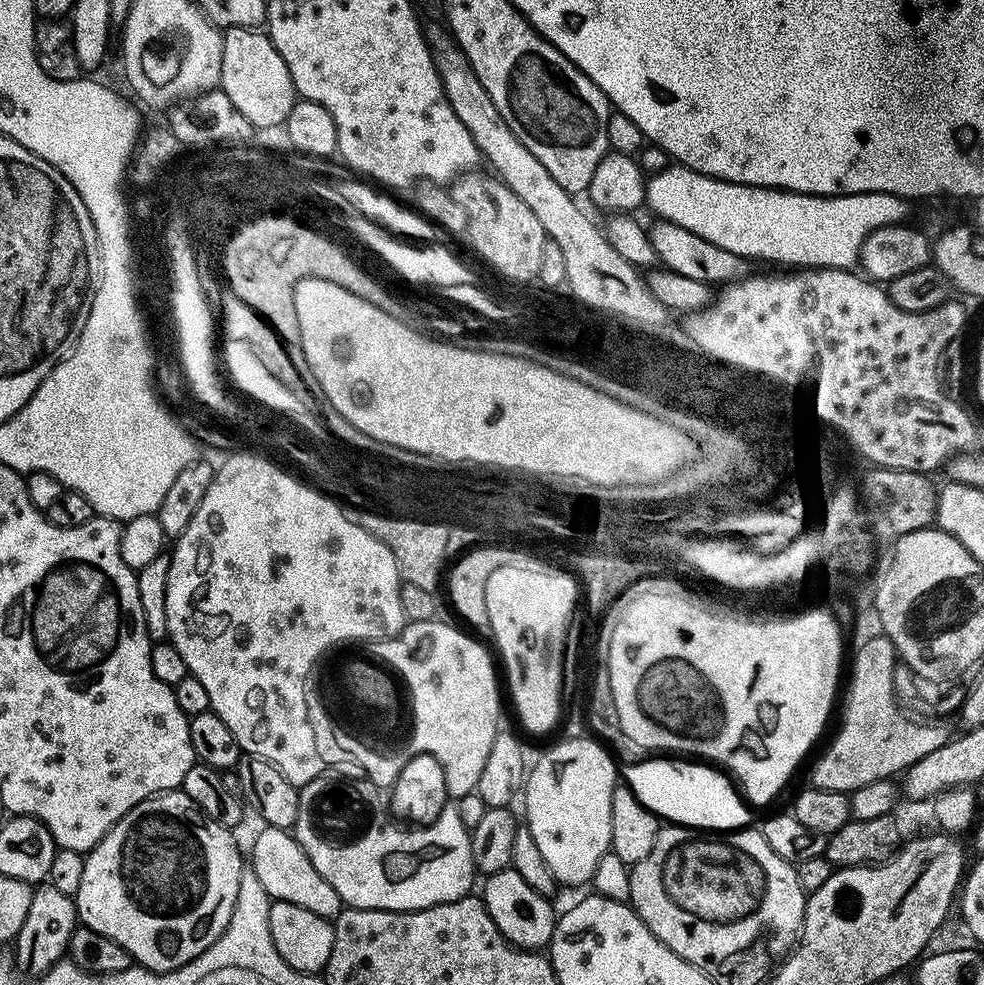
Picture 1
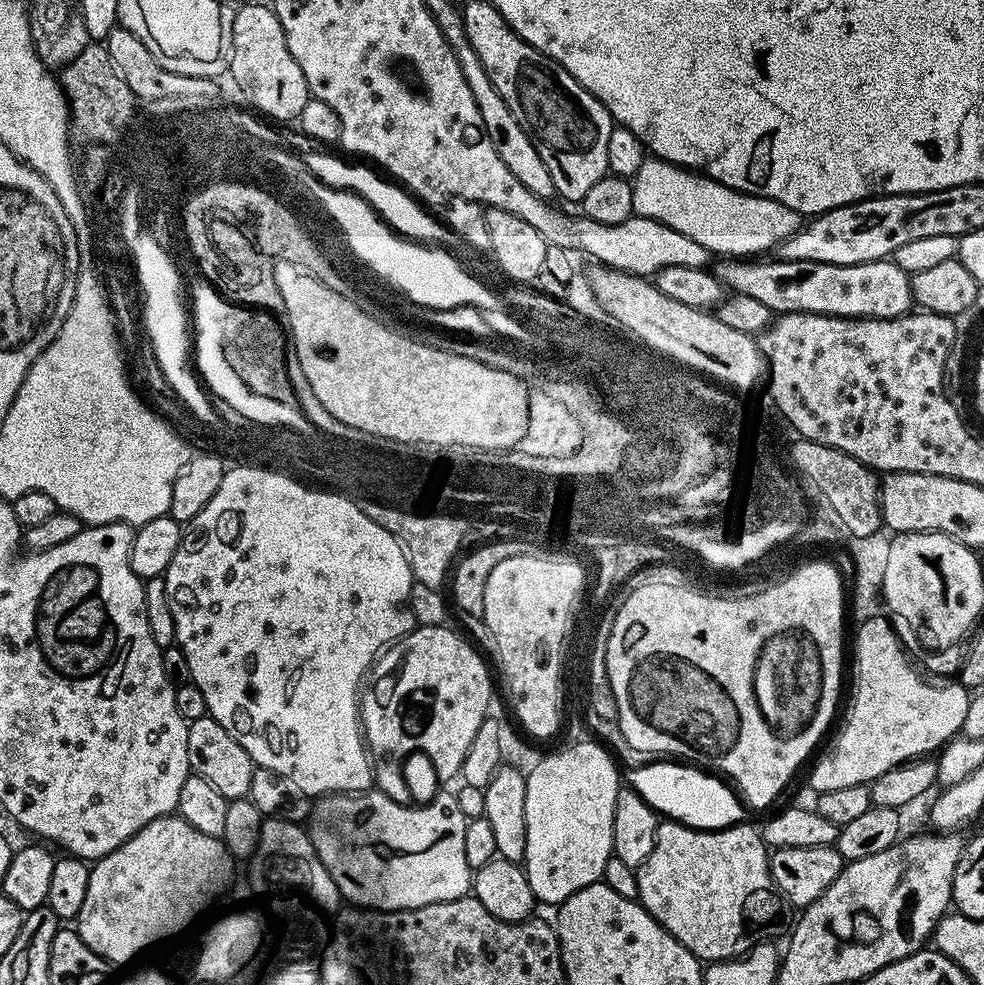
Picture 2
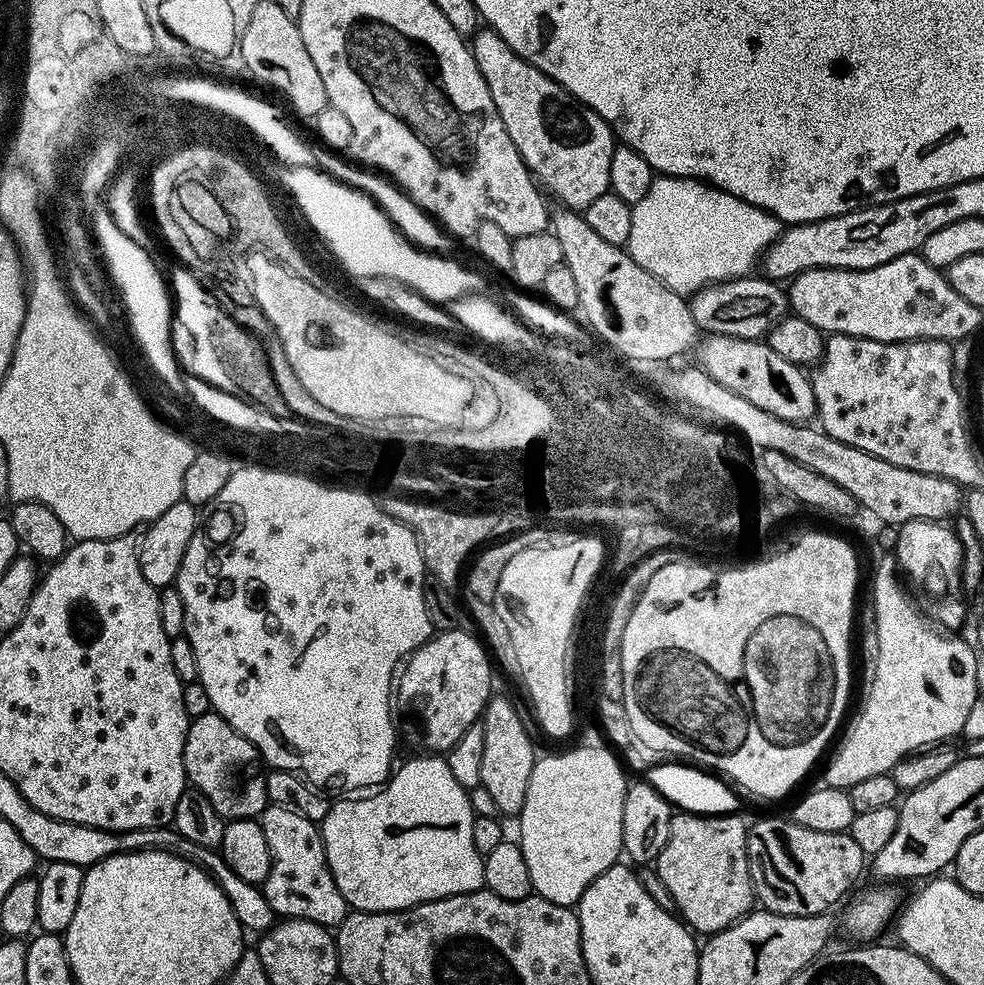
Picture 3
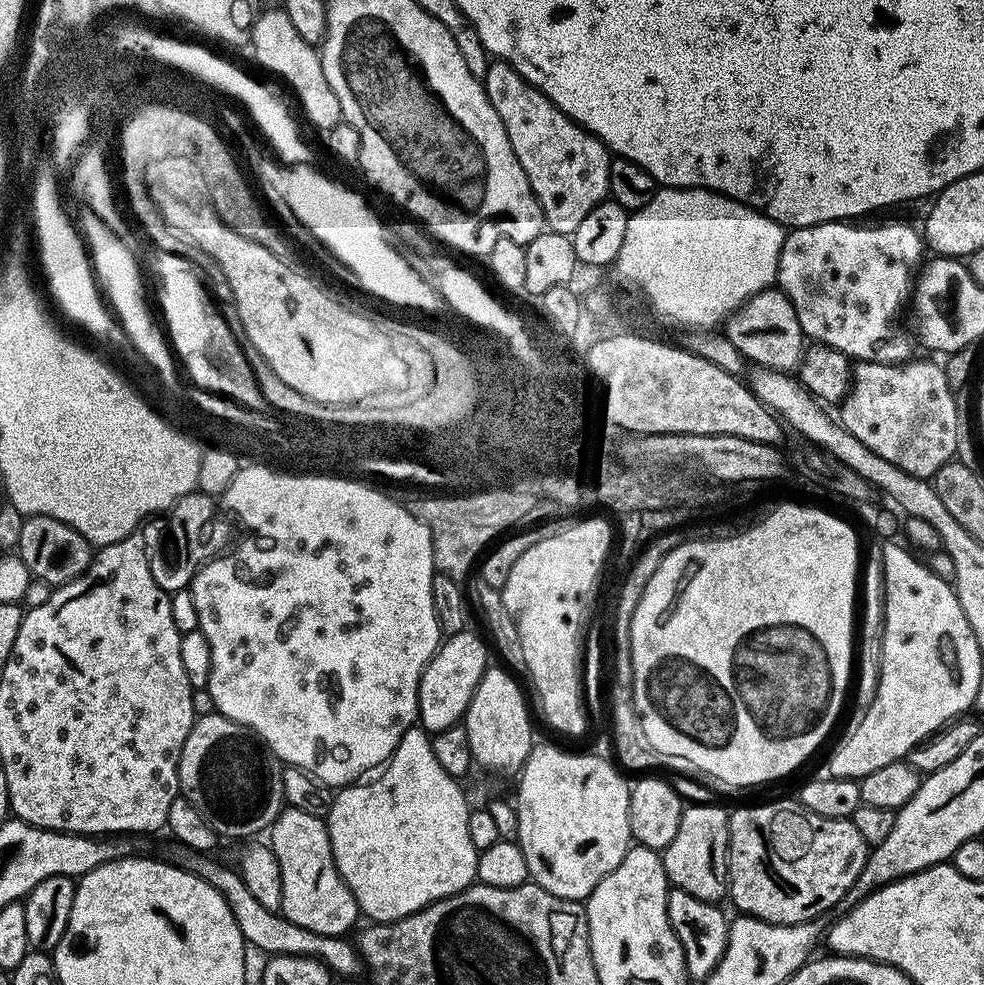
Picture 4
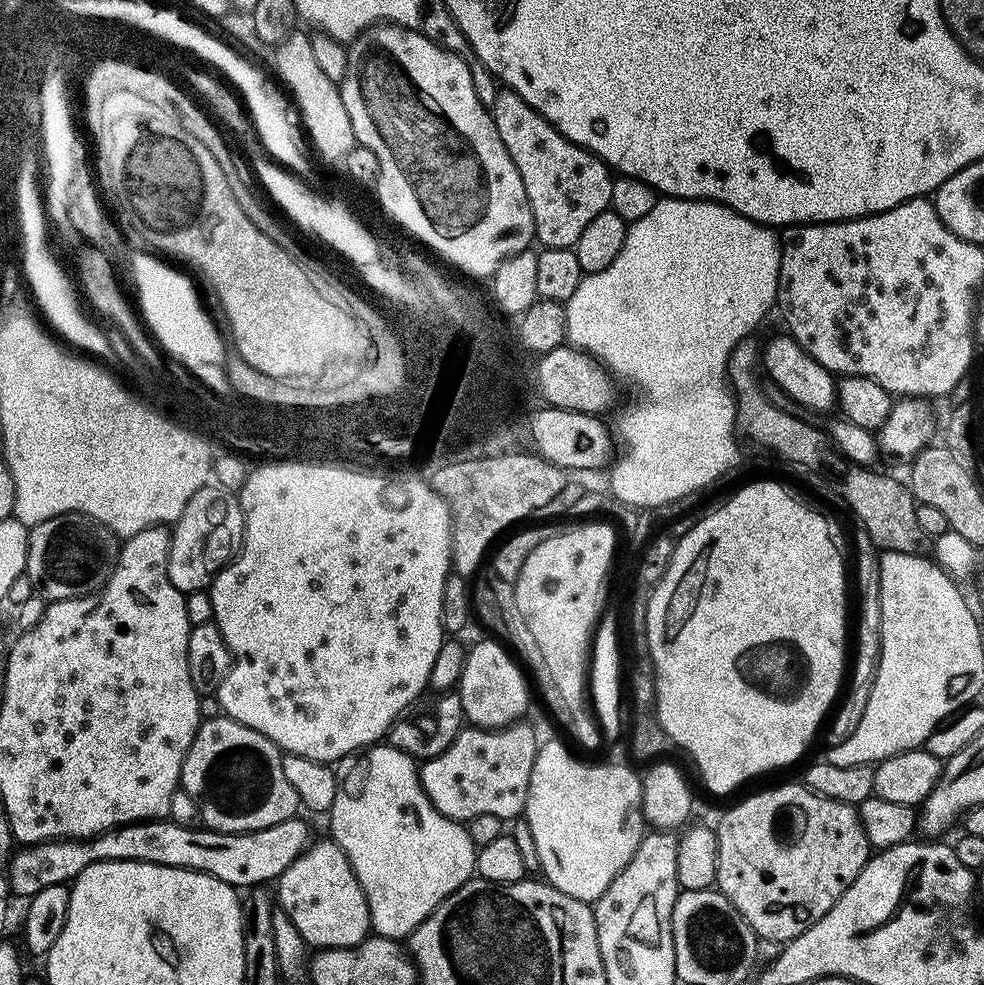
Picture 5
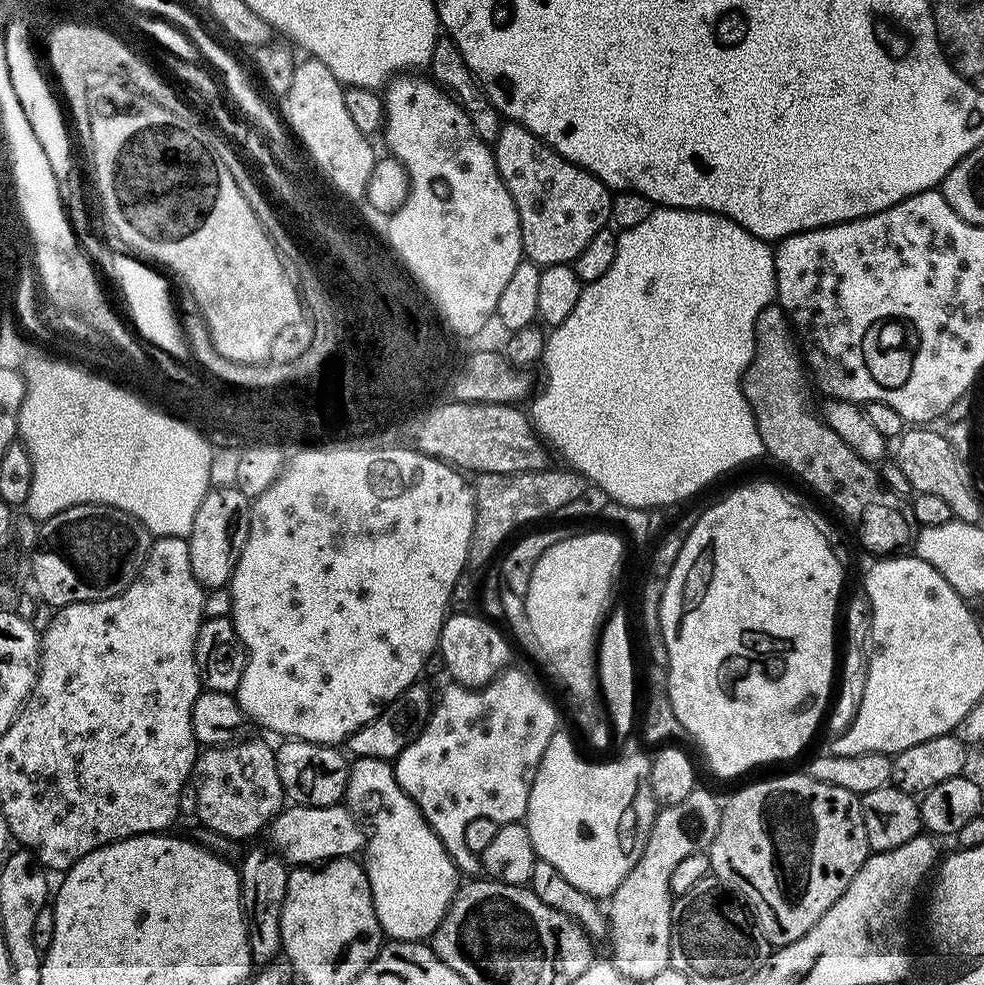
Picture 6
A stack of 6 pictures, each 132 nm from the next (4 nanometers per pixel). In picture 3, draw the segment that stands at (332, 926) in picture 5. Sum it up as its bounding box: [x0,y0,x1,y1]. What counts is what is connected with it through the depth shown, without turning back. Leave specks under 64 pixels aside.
[258,803,350,926]

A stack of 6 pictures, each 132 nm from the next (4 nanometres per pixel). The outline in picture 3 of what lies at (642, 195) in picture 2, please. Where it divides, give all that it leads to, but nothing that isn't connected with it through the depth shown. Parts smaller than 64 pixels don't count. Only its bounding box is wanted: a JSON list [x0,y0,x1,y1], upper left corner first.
[626,175,782,294]

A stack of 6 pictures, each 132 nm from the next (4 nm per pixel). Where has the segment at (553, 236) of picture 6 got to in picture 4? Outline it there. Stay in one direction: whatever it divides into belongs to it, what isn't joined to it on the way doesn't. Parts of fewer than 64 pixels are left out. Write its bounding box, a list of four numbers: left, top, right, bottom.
[483,59,612,236]

